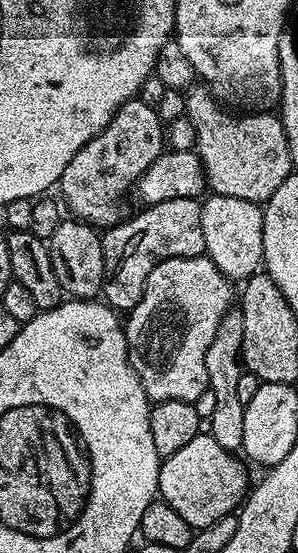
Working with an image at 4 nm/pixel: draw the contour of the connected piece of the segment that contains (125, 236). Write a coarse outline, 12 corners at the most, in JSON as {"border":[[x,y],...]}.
{"border":[[196,198],[108,227],[104,301],[133,310],[158,262],[202,257]]}

